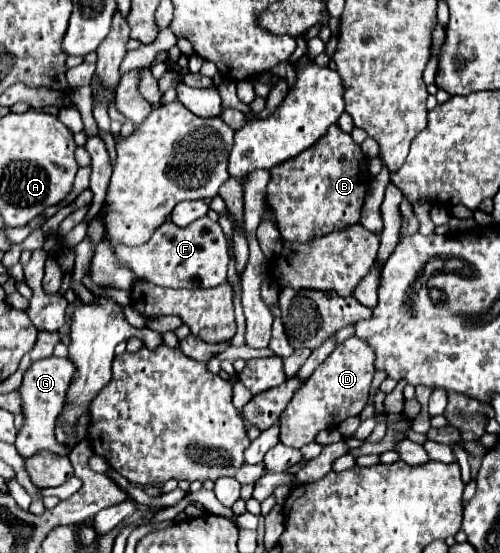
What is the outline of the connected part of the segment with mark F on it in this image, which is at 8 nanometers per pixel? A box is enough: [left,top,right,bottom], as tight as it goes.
[118,216,226,288]

